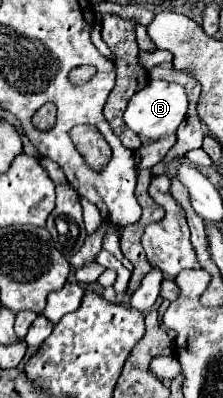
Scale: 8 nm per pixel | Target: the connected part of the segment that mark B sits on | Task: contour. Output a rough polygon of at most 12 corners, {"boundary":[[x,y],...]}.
{"boundary":[[151,81],[131,97],[125,123],[137,135],[175,133],[187,113],[183,87]]}

